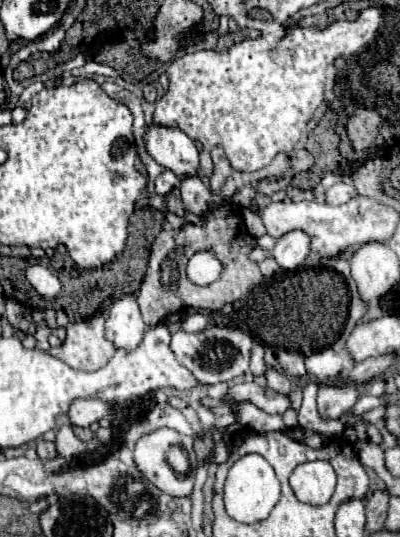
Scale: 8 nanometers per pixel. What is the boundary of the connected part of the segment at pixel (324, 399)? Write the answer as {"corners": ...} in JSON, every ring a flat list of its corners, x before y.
{"corners":[[353,384,345,386,321,386,317,394,317,410,323,420,341,418,349,414,357,402,357,390]]}

